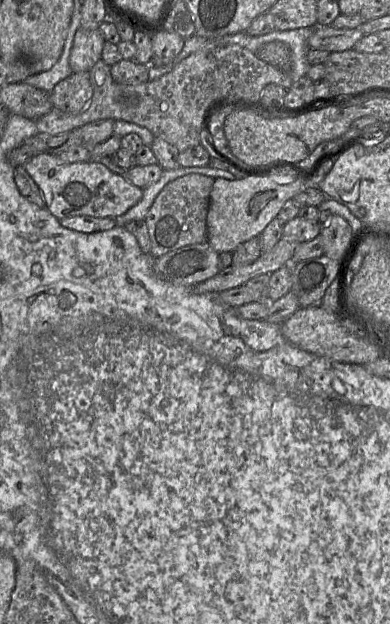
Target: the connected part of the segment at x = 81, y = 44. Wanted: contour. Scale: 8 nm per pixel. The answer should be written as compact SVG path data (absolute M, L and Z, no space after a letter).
M81 26L77 29L69 64L73 72L89 72L95 63L102 58L105 38L100 31L87 30Z

